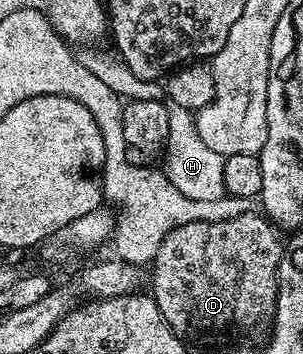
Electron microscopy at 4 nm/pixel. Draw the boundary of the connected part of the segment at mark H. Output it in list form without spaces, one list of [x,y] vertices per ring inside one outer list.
[[[172,104],[168,111],[169,132],[164,147],[163,172],[167,180],[191,200],[215,201],[226,196],[224,185],[224,163],[226,156],[209,148],[196,131],[192,110]]]

